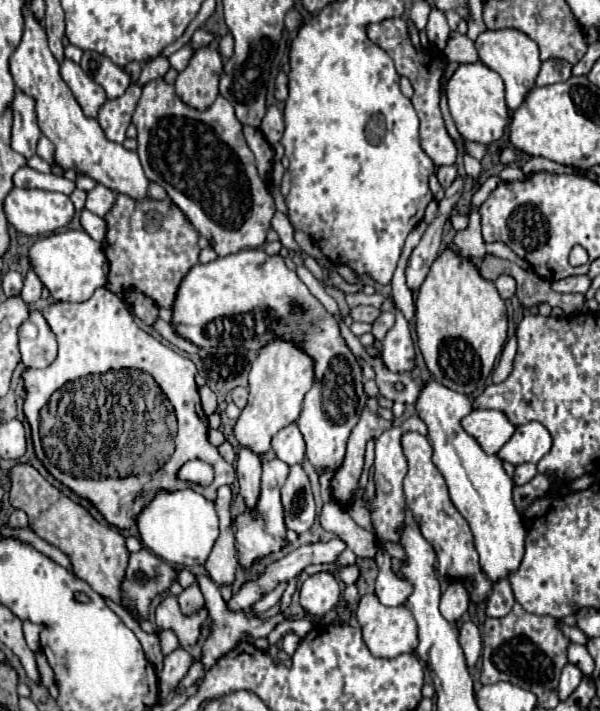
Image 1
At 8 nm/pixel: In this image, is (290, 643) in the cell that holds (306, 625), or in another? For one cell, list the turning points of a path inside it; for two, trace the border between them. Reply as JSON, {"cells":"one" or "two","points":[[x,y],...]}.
{"cells":"two","points":[[279,644],[281,639],[287,633],[290,632],[294,632],[294,634],[297,634],[298,636],[300,636],[300,638],[302,638]]}

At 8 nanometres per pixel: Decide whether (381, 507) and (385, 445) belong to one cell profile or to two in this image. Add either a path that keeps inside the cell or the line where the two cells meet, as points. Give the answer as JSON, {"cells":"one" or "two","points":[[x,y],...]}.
{"cells":"one","points":[[380,495]]}

